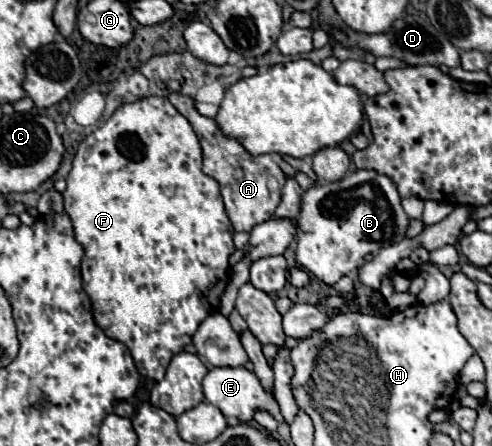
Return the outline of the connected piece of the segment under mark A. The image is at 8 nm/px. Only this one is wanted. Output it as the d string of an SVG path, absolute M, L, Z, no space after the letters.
M170 93L168 99L178 109L178 113L182 113L194 127L194 131L200 139L200 145L202 145L202 153L204 153L202 171L218 181L222 199L226 205L226 213L228 213L234 229L236 231L252 231L254 225L268 221L274 215L276 207L280 205L282 187L286 183L286 175L282 173L282 169L278 167L274 157L248 153L242 147L242 143L238 143L234 137L224 135L220 125L214 119L200 115L192 97L186 97L182 93Z

